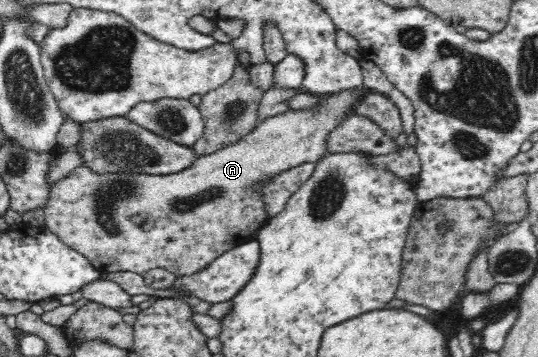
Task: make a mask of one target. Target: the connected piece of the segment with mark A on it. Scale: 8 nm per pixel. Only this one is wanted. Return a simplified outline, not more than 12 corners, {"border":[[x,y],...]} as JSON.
{"border":[[370,90],[268,117],[171,175],[56,181],[45,226],[99,272],[199,272],[270,219]]}

